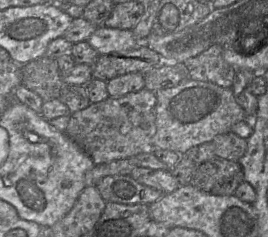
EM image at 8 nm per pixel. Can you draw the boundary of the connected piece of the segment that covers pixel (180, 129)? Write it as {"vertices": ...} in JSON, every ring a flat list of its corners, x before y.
{"vertices":[[189,78,175,87,158,90,155,95,155,131,151,138,151,151,152,148,159,148,184,155,190,148,230,132,234,124,246,119,244,110,234,98,232,88,224,88,212,82]]}

